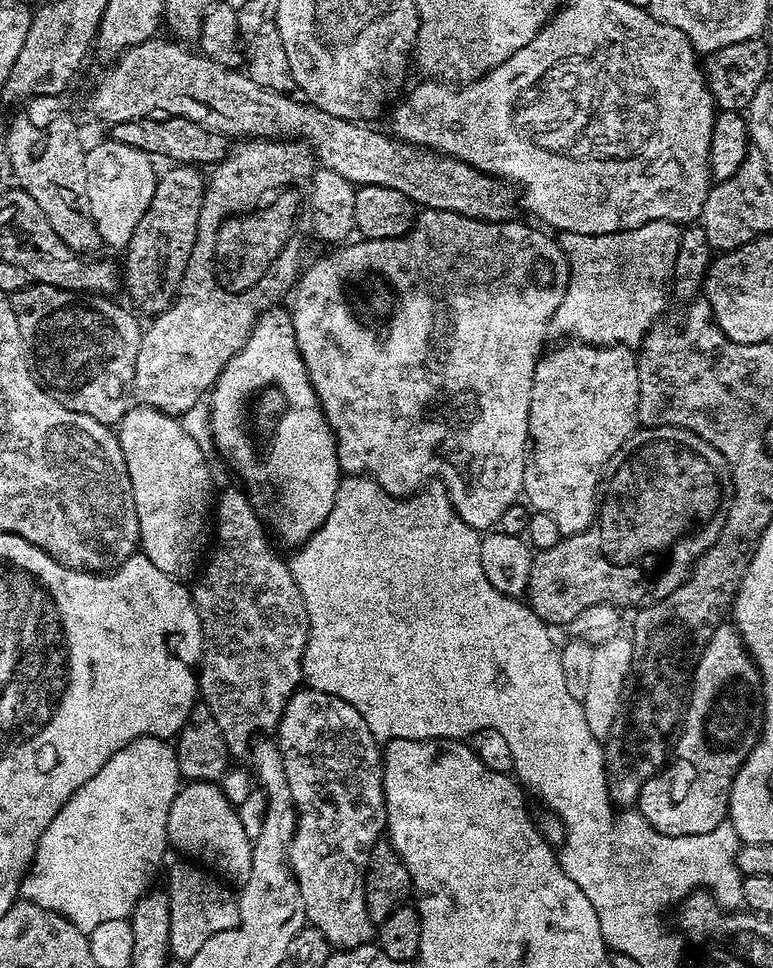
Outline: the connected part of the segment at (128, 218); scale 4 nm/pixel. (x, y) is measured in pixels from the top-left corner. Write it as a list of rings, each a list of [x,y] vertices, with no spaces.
[[[108,138],[101,144],[87,149],[84,154],[86,162],[86,190],[90,194],[90,210],[94,214],[96,229],[101,241],[117,250],[128,247],[134,234],[134,226],[146,214],[150,198],[158,179],[157,169],[152,169],[153,157],[134,146],[126,146],[114,138]]]

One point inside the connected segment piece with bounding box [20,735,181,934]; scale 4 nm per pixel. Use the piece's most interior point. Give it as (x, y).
(91, 864)

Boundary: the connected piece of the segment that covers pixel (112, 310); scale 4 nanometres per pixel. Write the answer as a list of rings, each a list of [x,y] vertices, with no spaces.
[[[35,282],[17,288],[10,299],[32,371],[53,400],[66,406],[66,410],[86,414],[109,426],[119,425],[126,411],[124,399],[130,396],[134,366],[138,360],[142,324],[136,321],[137,313],[127,307],[124,309],[122,305],[115,304],[115,299],[106,296],[81,294]]]

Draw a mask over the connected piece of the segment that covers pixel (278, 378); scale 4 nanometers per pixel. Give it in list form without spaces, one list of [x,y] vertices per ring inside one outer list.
[[[276,306],[265,312],[252,327],[248,341],[226,362],[207,401],[208,428],[217,450],[250,487],[269,488],[276,495],[276,504],[280,507],[276,512],[276,532],[282,543],[299,546],[326,522],[340,488],[342,473],[336,439],[296,348],[294,326],[290,320],[281,320],[282,311],[283,307]]]

